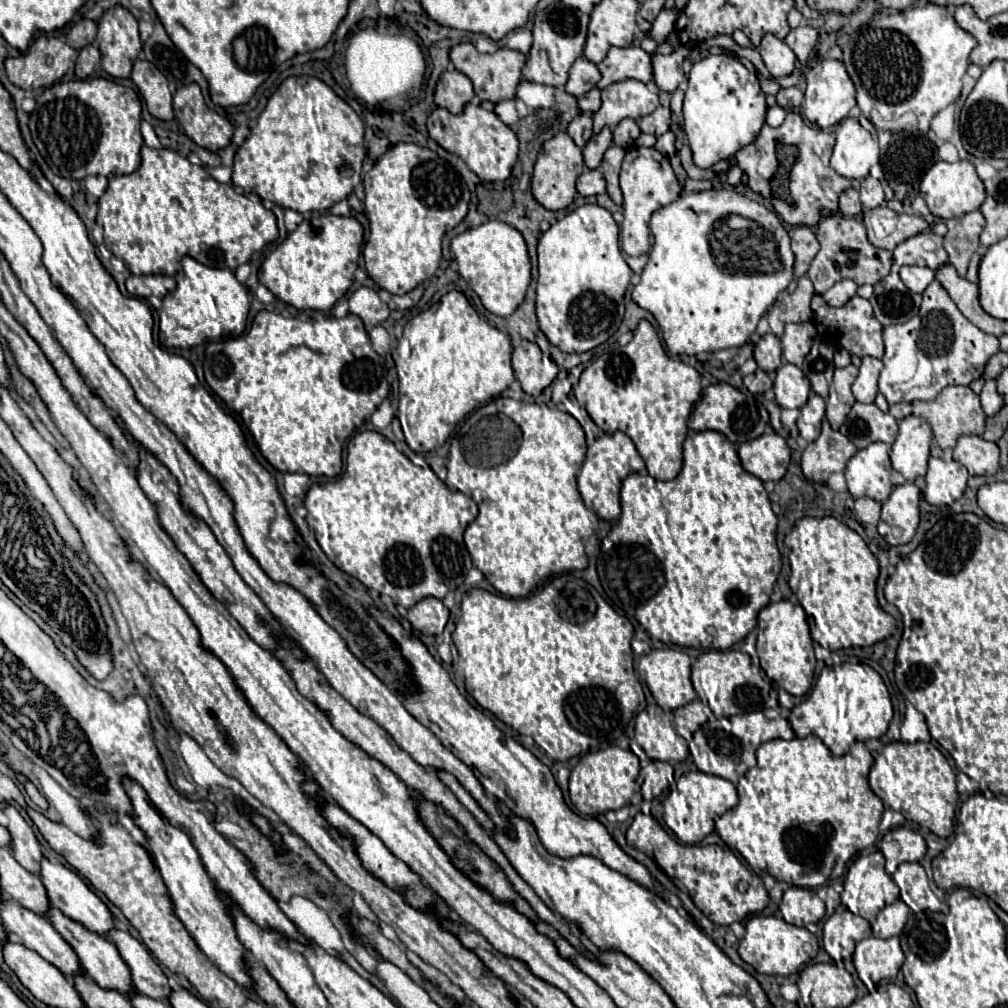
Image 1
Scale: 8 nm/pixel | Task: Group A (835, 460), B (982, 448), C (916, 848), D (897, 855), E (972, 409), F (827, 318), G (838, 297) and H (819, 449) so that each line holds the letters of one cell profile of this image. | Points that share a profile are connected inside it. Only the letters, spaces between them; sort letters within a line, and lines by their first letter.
A H
B
C D
E
F
G

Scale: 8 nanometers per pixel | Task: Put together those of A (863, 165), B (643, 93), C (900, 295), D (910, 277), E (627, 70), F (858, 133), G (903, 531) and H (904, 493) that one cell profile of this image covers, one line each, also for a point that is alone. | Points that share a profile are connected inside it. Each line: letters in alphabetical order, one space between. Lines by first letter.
A F
B
C
D
E
G H

